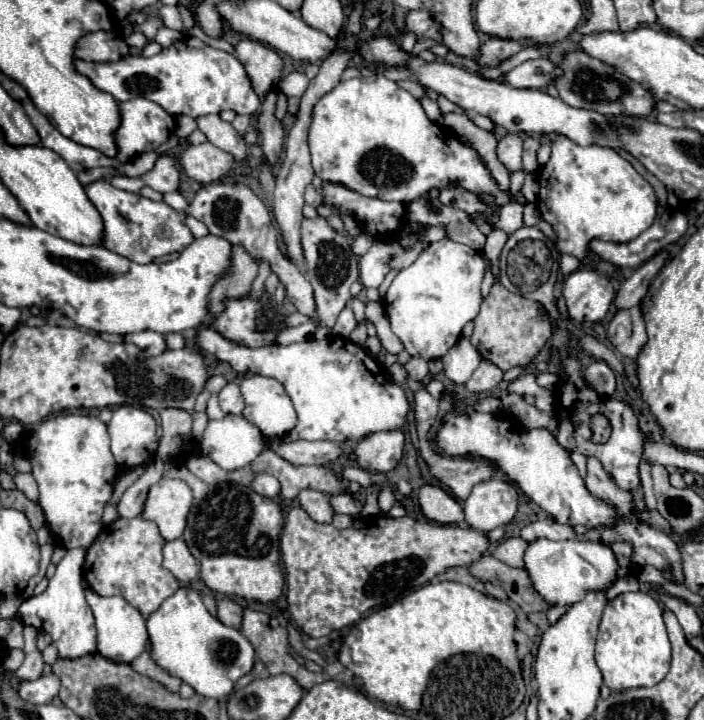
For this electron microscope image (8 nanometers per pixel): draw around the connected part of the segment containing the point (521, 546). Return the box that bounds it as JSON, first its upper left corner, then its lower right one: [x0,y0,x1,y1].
[494,537,528,567]

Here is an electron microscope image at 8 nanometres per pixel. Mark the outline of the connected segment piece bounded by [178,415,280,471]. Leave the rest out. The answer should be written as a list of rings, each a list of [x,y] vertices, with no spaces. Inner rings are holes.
[[[224,415],[218,421],[208,421],[200,441],[184,439],[182,449],[178,451],[178,459],[184,461],[188,457],[200,457],[202,455],[202,457],[208,457],[210,461],[214,461],[218,467],[222,467],[226,471],[236,471],[236,469],[248,467],[266,447],[278,445],[278,443],[280,443],[280,437],[264,439],[260,429],[254,423],[250,423],[248,419],[244,419],[242,415]]]

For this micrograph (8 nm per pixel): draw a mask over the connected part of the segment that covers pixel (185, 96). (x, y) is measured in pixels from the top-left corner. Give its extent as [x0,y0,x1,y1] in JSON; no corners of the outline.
[76,37,260,119]

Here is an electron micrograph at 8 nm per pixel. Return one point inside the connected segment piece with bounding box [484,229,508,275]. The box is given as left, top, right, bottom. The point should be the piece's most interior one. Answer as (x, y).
(496, 239)

